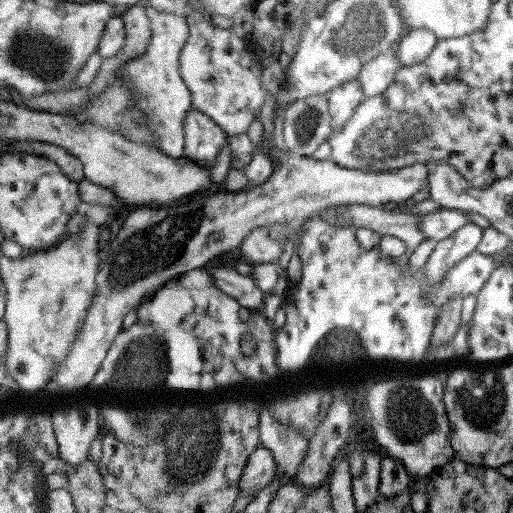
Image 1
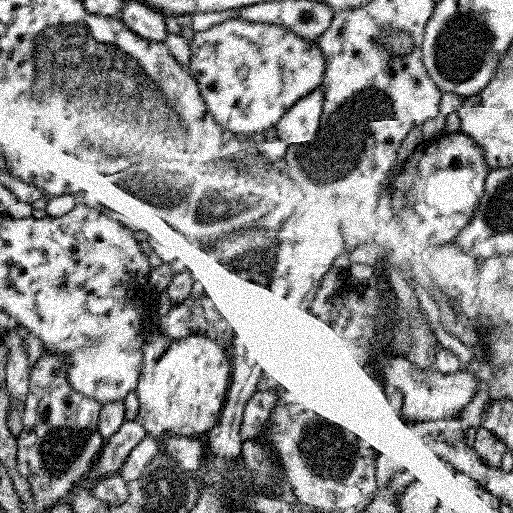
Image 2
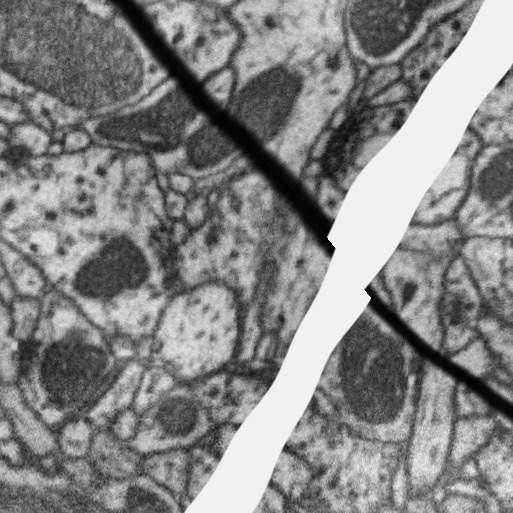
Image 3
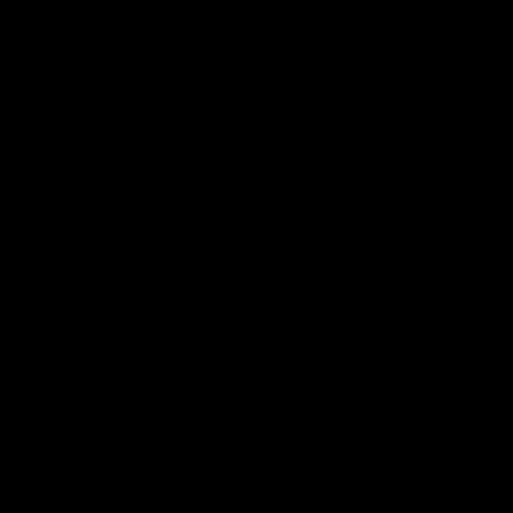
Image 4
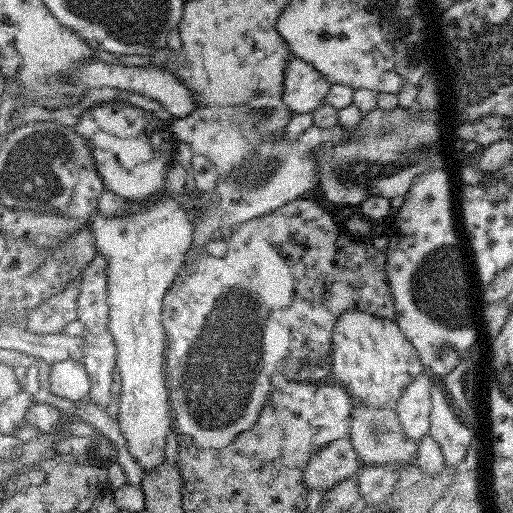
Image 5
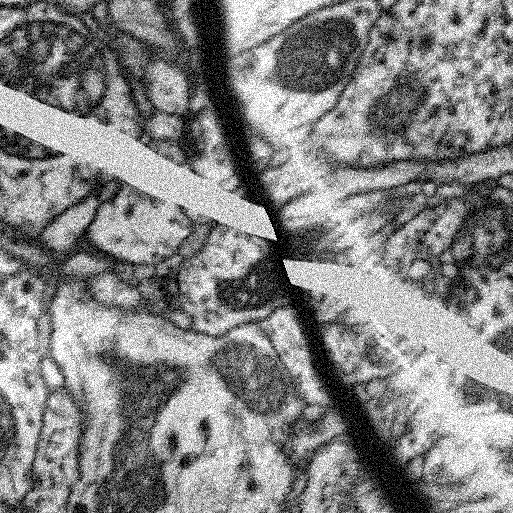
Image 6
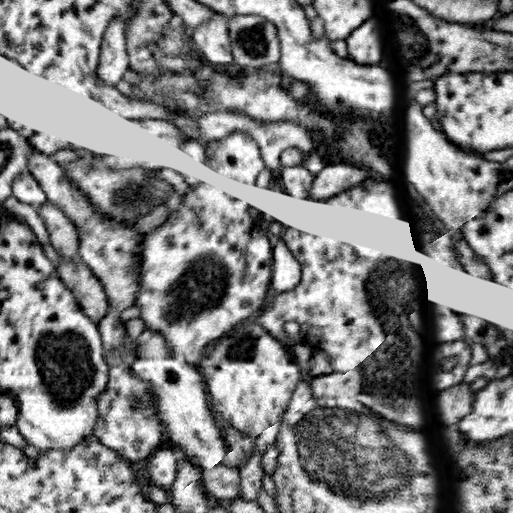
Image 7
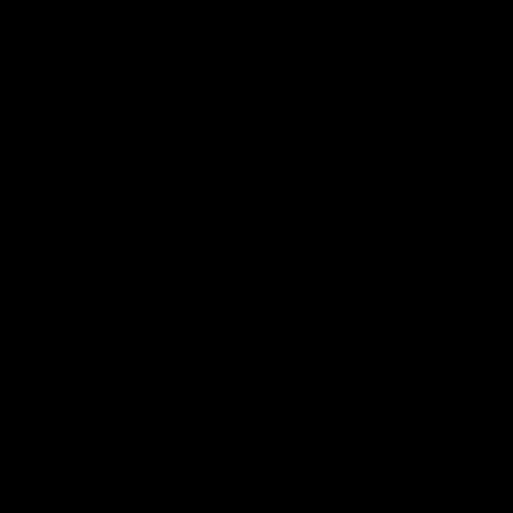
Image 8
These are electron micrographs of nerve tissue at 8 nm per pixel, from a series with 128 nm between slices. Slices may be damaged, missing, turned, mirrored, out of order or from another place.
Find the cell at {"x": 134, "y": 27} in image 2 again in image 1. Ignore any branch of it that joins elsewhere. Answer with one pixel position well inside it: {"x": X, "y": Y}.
{"x": 344, "y": 101}

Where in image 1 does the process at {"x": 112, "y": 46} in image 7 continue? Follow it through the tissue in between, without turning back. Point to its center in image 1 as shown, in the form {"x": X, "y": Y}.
{"x": 509, "y": 207}

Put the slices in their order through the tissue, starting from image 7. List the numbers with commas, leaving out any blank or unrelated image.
7, 1, 5, 3, 2, 6

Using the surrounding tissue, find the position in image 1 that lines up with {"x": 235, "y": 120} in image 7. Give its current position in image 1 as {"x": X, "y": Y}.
{"x": 316, "y": 208}

